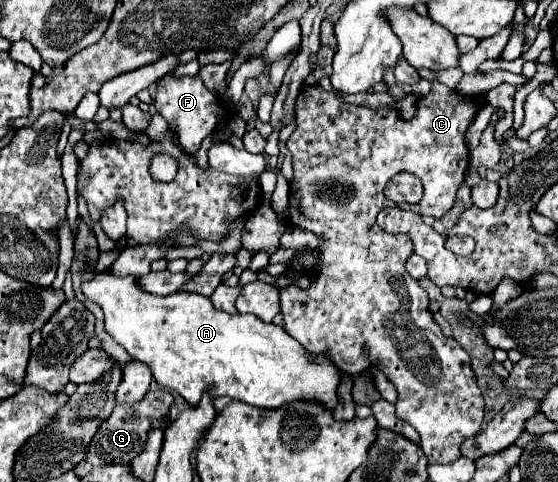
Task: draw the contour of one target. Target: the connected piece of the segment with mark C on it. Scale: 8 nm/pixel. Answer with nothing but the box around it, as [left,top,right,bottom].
[280,84,484,464]

